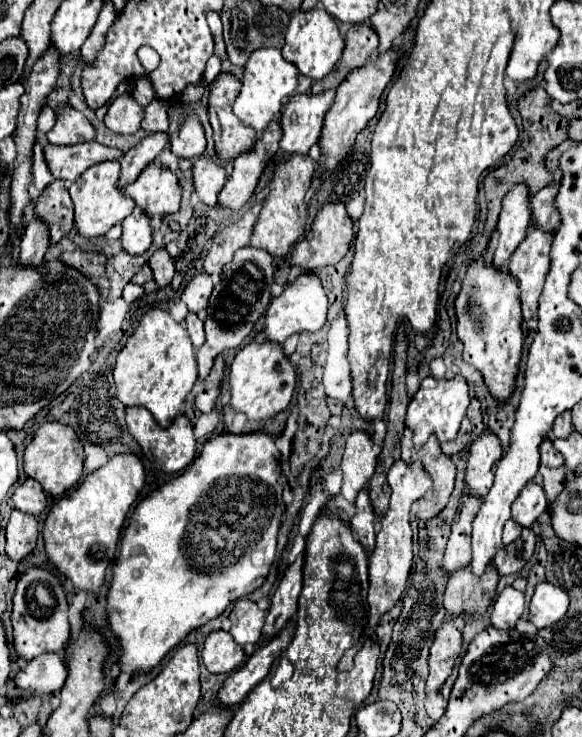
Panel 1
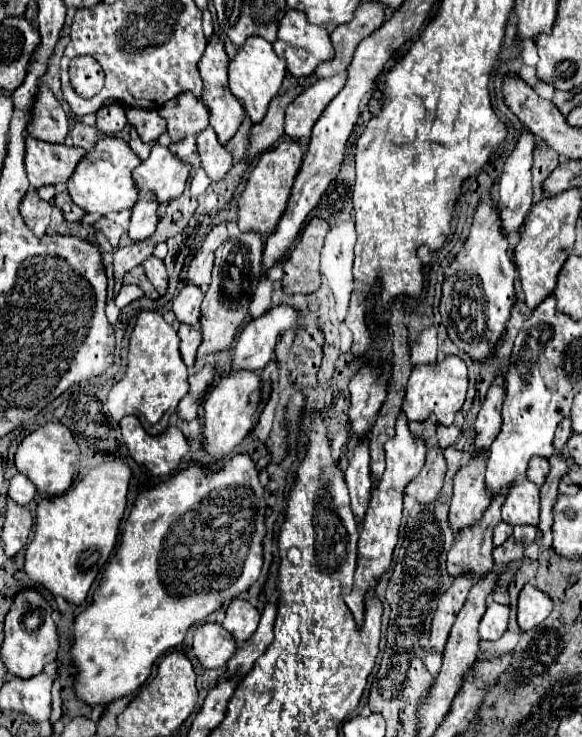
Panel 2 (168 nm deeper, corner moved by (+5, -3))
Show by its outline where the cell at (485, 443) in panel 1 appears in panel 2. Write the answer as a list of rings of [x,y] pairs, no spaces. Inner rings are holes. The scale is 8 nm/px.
[[[495,375],[487,397],[481,405],[481,411],[477,415],[475,421],[475,449],[477,451],[487,451],[489,443],[493,443],[493,439],[497,437],[497,431],[501,427],[501,405],[505,399],[505,377],[503,375]]]

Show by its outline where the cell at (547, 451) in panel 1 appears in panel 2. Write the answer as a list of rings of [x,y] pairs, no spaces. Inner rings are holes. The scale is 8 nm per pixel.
[[[533,457],[527,467],[527,479],[533,481],[537,487],[541,487],[545,483],[545,477],[549,475],[549,469],[551,465],[545,457]]]

